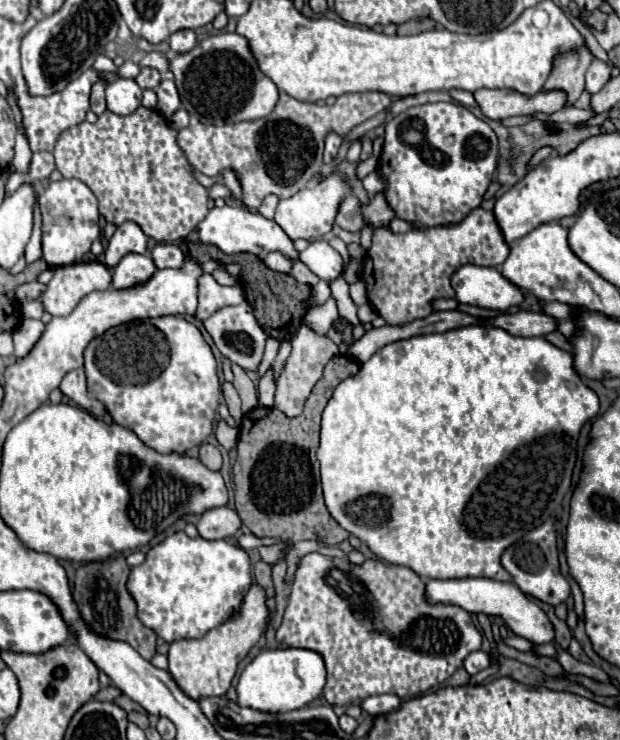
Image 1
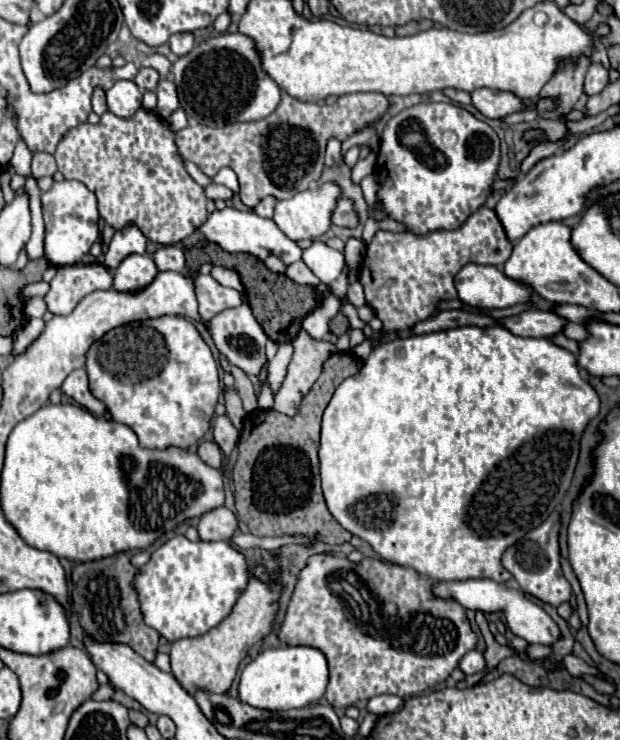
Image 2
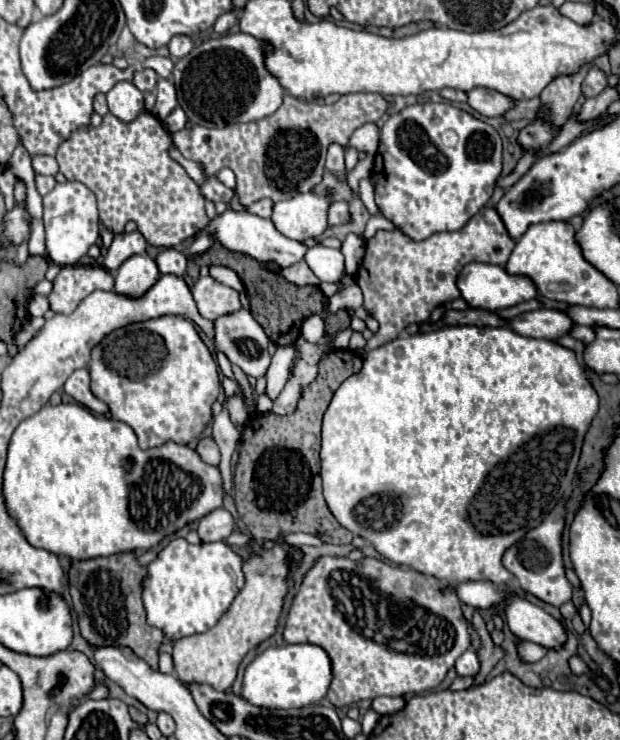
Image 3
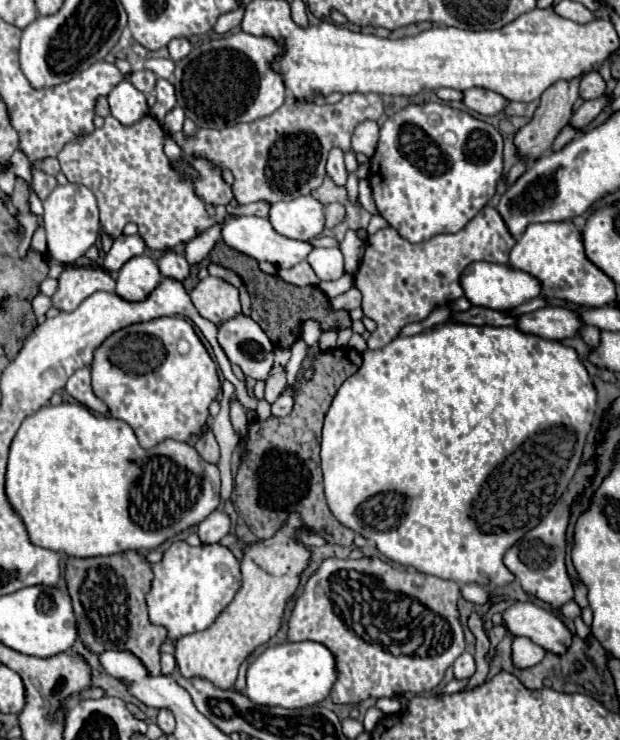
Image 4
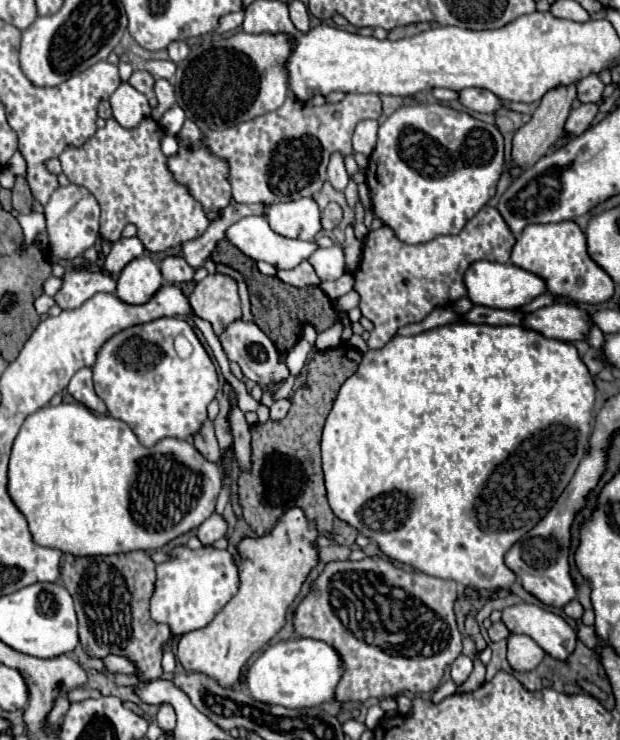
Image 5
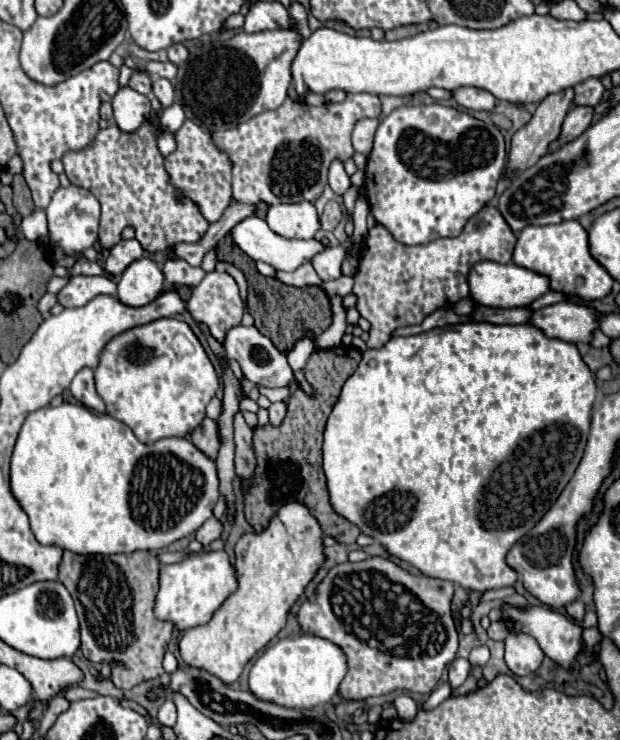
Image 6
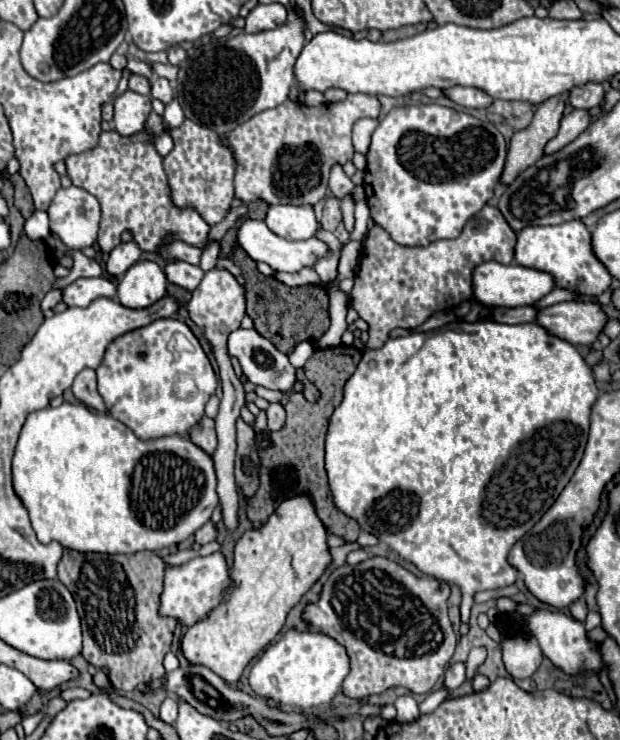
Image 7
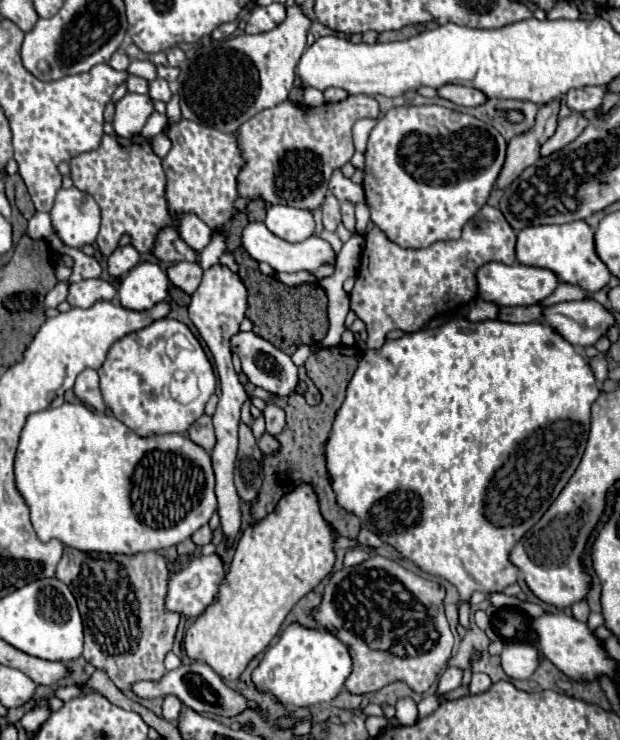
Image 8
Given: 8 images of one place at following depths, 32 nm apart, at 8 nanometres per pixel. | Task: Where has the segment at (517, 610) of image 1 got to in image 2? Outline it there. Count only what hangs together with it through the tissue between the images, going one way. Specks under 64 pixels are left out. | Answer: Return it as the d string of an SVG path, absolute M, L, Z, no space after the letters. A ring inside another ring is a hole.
M476 578L476 580L456 580L456 582L434 582L432 584L432 594L442 600L456 600L462 608L466 610L480 610L480 612L502 612L506 618L508 628L528 640L530 644L548 644L552 646L560 638L560 630L554 624L554 620L534 602L530 602L524 592L510 588L508 584L500 584L488 578Z

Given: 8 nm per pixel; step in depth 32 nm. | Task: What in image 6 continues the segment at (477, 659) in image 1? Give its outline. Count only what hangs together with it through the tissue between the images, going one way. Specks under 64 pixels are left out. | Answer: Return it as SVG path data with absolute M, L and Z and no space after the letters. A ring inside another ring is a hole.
M456 658L450 666L450 672L448 672L448 680L454 688L458 688L470 674L470 662L466 658Z

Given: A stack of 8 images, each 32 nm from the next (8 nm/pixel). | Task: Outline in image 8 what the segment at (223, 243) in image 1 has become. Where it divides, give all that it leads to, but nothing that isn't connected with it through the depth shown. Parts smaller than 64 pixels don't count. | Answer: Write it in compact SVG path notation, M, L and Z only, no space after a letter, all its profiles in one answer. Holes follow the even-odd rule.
M248 222L242 230L242 246L246 248L246 252L258 260L258 262L268 262L274 272L300 272L300 270L308 270L308 272L316 272L320 264L328 264L328 262L334 262L334 250L332 246L318 238L318 236L310 236L308 240L304 242L286 242L286 240L280 240L278 236L274 236L264 222Z

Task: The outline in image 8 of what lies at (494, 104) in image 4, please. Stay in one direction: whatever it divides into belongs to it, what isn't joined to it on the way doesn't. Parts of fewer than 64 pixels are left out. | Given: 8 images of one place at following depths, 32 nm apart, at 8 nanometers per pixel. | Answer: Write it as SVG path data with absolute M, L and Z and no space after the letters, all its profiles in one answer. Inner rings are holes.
M458 84L442 86L442 88L438 88L438 94L446 100L452 100L458 106L480 106L488 100L488 96L484 96L484 92L480 92L476 88L468 88L468 86L458 86Z

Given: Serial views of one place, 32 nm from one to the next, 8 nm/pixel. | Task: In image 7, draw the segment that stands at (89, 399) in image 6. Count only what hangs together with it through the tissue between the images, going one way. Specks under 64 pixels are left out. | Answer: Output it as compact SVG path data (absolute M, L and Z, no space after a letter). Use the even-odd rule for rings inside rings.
M84 368L82 372L78 372L72 384L72 394L88 408L94 408L96 412L106 412L104 400L96 390L96 372L92 368Z

